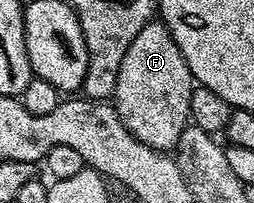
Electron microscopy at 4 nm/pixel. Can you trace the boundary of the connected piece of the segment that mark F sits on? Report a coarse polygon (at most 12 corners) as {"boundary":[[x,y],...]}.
{"boundary":[[154,20],[131,40],[111,105],[139,141],[173,152],[194,85]]}

